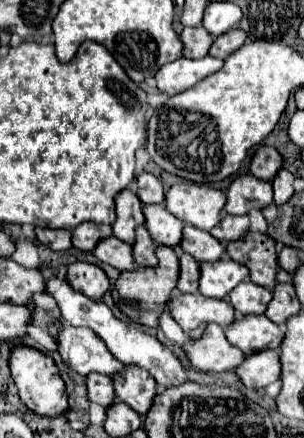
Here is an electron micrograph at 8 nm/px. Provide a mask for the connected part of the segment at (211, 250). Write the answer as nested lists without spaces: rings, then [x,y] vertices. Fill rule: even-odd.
[[[191,225],[183,227],[183,239],[179,247],[193,255],[197,261],[217,261],[225,255],[225,247],[221,241],[211,237],[211,233],[203,229],[195,229]]]

